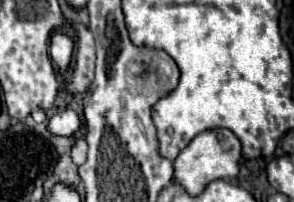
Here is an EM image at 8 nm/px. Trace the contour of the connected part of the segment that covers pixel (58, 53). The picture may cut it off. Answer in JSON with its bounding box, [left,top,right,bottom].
[50,32,74,68]

